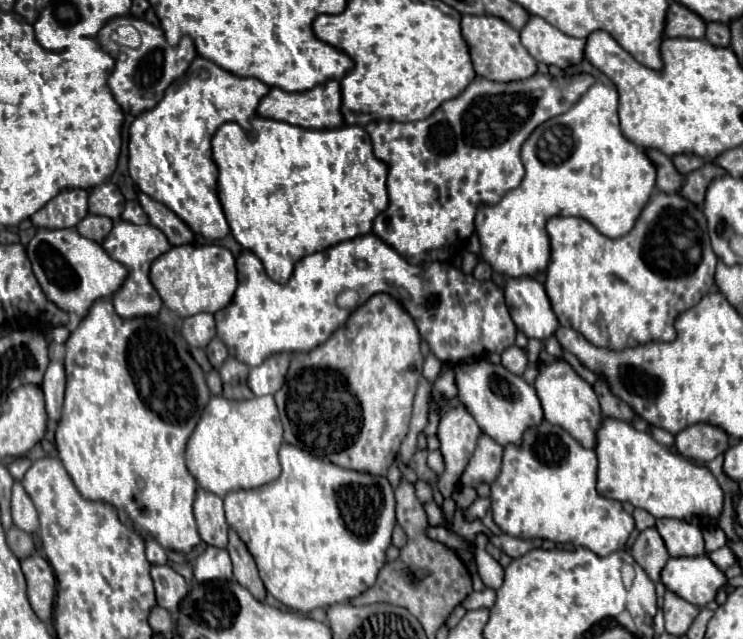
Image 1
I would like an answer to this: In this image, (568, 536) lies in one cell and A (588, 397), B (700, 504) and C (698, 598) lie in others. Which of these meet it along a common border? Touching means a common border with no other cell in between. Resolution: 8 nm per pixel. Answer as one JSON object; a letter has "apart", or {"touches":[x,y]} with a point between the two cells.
{"A":{"touches":[568,434]},"B":{"touches":[596,479]},"C":"apart"}

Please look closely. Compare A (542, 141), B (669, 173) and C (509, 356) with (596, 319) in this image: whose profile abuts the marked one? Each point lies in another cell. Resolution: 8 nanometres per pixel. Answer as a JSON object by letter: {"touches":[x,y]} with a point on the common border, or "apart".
{"A":{"touches":[592,226]},"B":{"touches":[666,191]},"C":"apart"}

